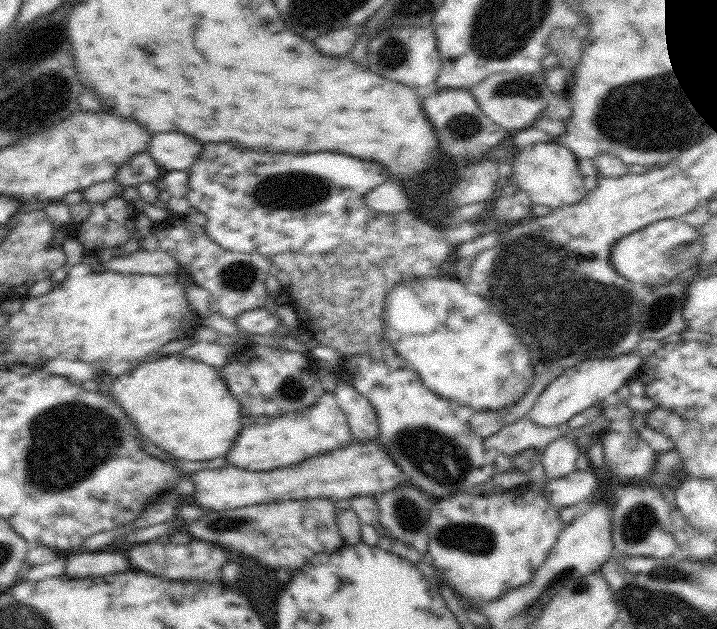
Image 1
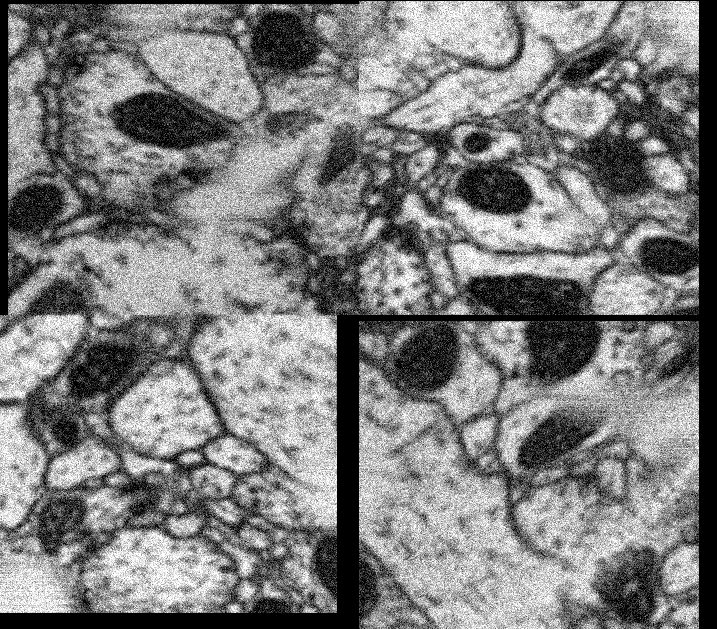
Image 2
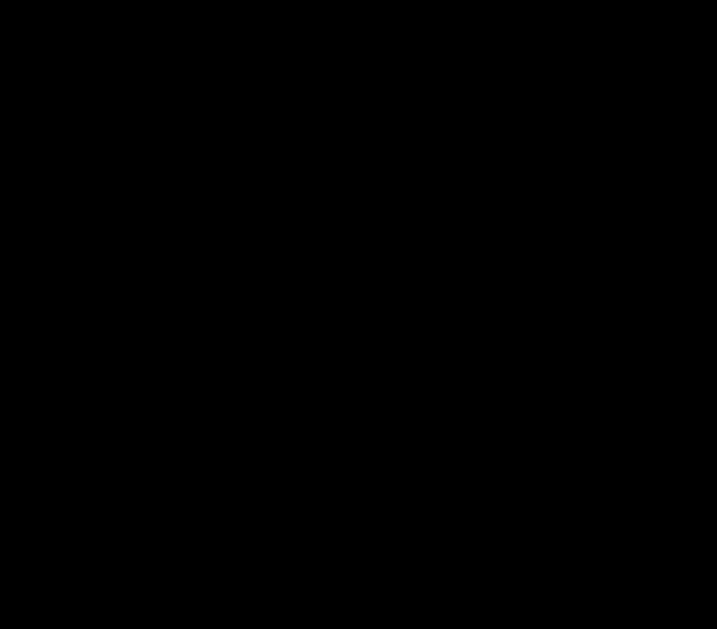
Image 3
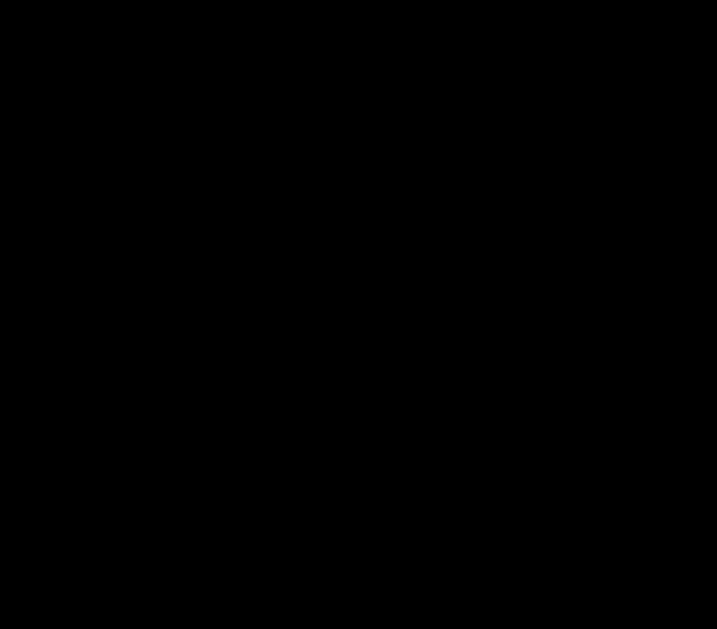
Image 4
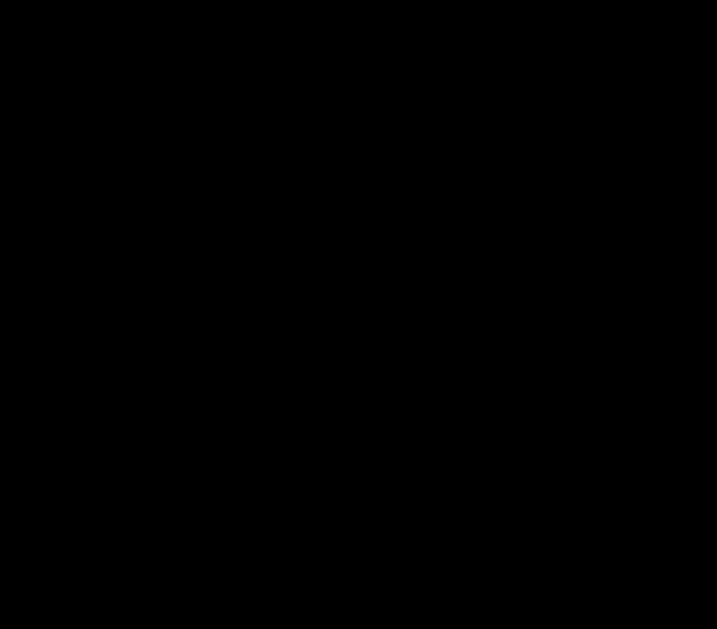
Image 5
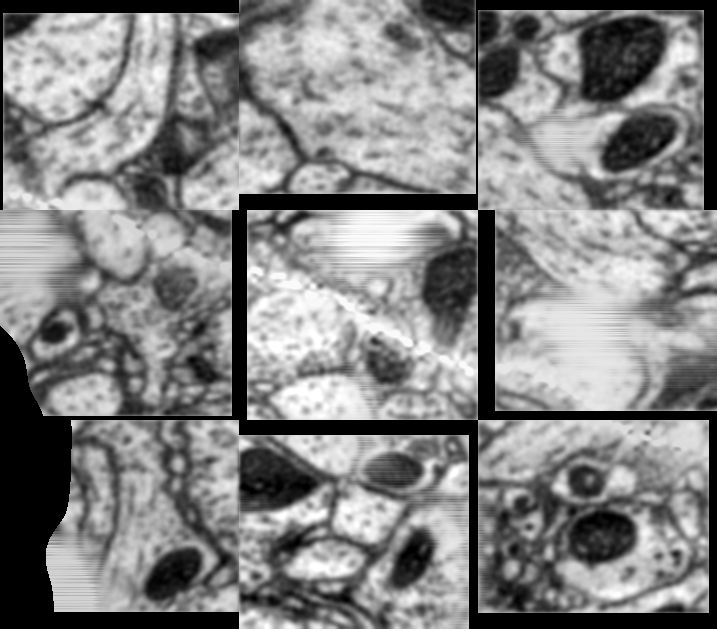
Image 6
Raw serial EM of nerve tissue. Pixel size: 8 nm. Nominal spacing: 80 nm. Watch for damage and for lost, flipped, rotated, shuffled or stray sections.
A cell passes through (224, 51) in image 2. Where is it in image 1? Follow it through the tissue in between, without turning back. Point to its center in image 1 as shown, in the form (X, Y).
(179, 399)

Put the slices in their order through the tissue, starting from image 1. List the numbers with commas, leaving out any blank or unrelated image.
1, 6, 2

